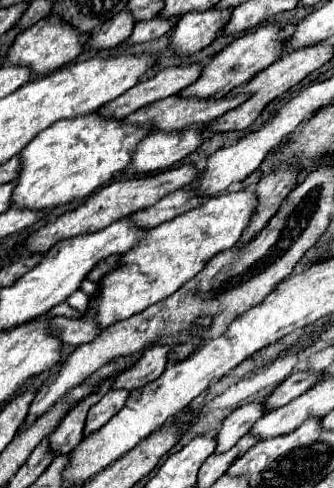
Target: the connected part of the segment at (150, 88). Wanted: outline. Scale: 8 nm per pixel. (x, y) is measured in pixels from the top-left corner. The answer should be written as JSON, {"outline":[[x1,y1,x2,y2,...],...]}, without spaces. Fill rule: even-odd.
{"outline":[[199,63,199,65,163,69,163,71,155,73,153,77,149,77,147,81,141,81,135,87,127,89,123,95,113,99,111,103,105,103,105,107,99,107,99,111,95,111,95,113,99,113,101,117,107,117,107,119,125,119,139,107,145,107,153,101,171,97,177,91,181,91,183,87,191,85,199,77,201,67,203,65]]}

